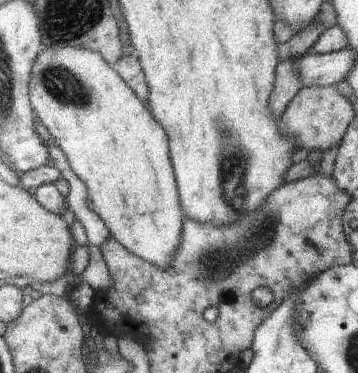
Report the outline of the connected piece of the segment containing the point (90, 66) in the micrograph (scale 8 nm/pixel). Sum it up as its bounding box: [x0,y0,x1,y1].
[29,47,184,268]

